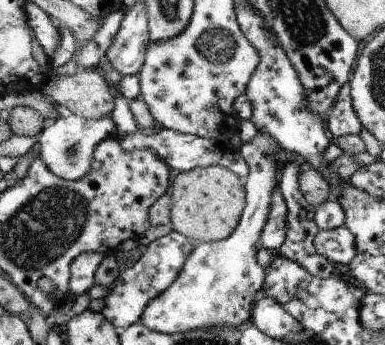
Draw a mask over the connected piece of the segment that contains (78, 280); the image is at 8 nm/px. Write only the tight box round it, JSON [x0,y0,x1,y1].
[69,252,104,298]

